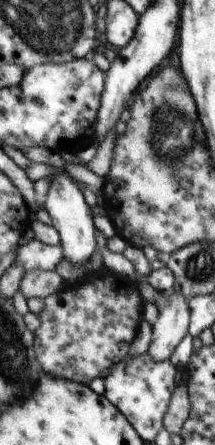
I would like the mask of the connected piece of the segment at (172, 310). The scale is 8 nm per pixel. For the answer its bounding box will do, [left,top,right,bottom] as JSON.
[136,283,190,363]

